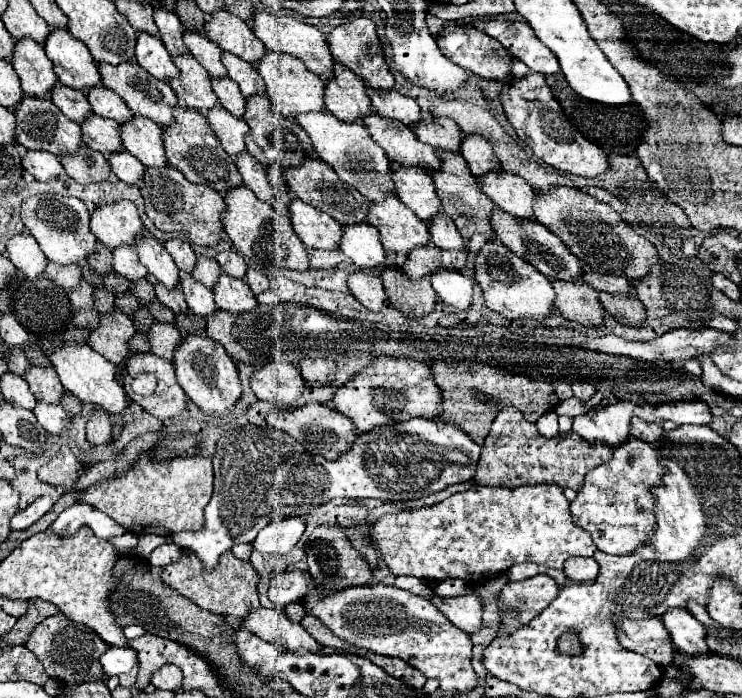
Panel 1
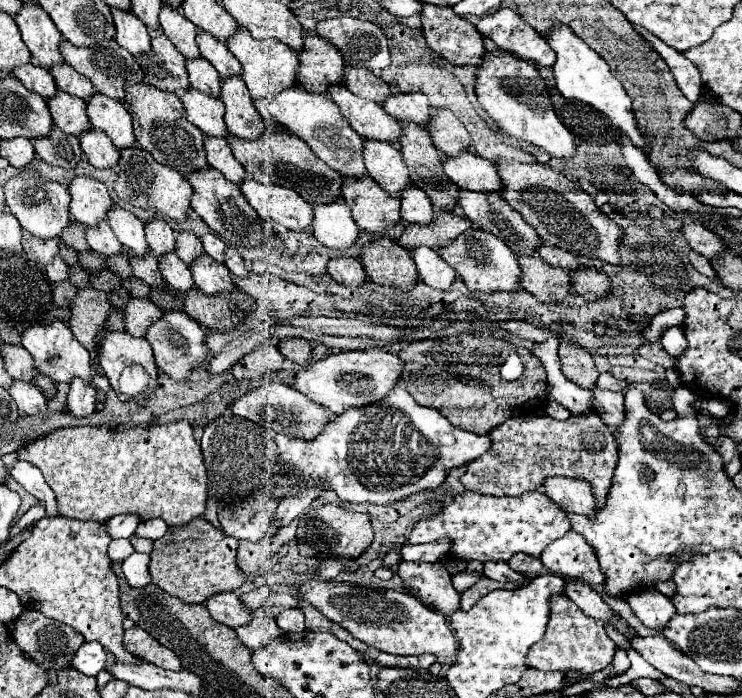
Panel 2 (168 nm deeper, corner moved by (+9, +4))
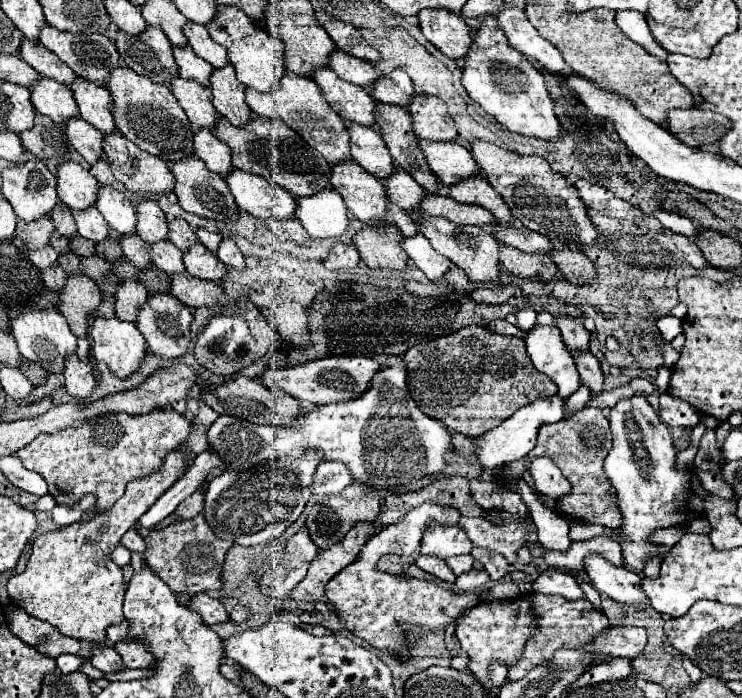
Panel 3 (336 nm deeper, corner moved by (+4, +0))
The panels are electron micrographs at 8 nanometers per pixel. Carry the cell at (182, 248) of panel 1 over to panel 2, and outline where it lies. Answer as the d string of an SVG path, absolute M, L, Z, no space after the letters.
M155 219L151 223L145 225L145 235L147 235L147 243L151 247L151 251L157 257L163 257L165 253L173 253L175 251L175 233L173 229L167 225L167 221L163 219Z

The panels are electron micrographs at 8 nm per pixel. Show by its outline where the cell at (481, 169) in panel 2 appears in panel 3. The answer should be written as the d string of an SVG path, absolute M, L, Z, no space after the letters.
M418 139L430 171L440 179L442 185L454 185L470 175L478 175L478 165L470 151L454 141L428 141Z

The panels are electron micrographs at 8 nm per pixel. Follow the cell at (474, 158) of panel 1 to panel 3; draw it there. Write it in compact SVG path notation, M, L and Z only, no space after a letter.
M414 93L408 103L408 113L412 115L412 129L418 137L438 141L450 141L456 137L456 125L448 115L446 103L438 97Z

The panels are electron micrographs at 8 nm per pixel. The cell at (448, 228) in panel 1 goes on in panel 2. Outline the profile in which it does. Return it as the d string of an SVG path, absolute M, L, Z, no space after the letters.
M409 187L409 191L405 191L405 197L401 197L401 215L407 223L429 225L433 223L435 209L421 189Z

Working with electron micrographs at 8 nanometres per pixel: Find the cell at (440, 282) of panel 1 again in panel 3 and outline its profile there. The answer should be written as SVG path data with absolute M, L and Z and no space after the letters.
M412 235L412 237L404 237L402 239L402 249L408 253L410 261L424 271L424 275L432 281L440 279L450 267L452 263L440 255L438 251L432 249L430 241L424 237L424 235Z

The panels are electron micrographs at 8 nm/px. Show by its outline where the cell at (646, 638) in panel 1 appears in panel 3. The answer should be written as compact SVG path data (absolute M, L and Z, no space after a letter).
M546 569L536 577L532 585L536 593L562 595L566 599L584 599L584 591L580 589L580 585L574 581L574 577L568 571Z

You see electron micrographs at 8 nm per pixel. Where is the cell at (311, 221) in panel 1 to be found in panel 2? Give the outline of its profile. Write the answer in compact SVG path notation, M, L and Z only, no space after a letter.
M247 177L241 183L241 191L265 221L271 221L289 231L313 229L313 205L309 205L293 189L269 183L263 185Z

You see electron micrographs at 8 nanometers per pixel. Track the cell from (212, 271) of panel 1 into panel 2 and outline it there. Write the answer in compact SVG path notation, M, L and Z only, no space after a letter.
M191 231L177 233L177 251L175 251L185 265L191 265L197 261L197 257L203 255L201 241Z

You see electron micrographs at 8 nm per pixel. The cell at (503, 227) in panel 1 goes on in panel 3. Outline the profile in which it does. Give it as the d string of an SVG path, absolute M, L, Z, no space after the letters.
M482 175L462 179L460 183L450 185L448 189L450 189L448 195L458 203L478 203L494 213L496 223L510 225L510 209Z

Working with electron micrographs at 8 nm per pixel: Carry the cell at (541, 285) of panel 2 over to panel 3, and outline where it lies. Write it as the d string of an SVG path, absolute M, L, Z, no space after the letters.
M500 245L498 261L502 267L518 277L540 277L540 279L554 279L558 277L558 267L552 263L548 255L538 253L524 253L508 245Z

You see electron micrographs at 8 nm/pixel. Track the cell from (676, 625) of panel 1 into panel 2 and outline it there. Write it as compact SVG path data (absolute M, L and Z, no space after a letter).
M643 591L641 595L633 595L633 599L625 599L635 615L643 621L643 625L651 627L657 633L663 633L667 623L677 613L671 599L659 591Z

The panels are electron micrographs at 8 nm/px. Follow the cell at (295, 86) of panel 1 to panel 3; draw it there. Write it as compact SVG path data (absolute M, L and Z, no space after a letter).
M218 5L218 13L206 23L206 29L216 43L226 47L228 59L234 65L236 77L240 83L244 83L250 89L262 91L262 93L268 93L272 91L274 85L278 85L278 75L282 75L284 71L282 43L274 39L264 27L254 23L250 17L246 17L236 7Z

